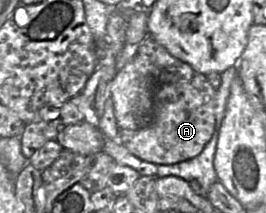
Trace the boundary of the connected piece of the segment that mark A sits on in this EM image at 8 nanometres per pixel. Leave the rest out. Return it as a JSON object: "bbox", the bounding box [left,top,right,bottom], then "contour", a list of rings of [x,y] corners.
{"bbox":[119,36,215,165],"contour":[[[147,36],[140,43],[133,62],[134,64],[150,64],[151,120],[135,131],[119,130],[119,142],[135,157],[155,165],[172,165],[198,156],[215,130],[215,88],[207,81],[205,75],[171,55],[151,36]]]}

